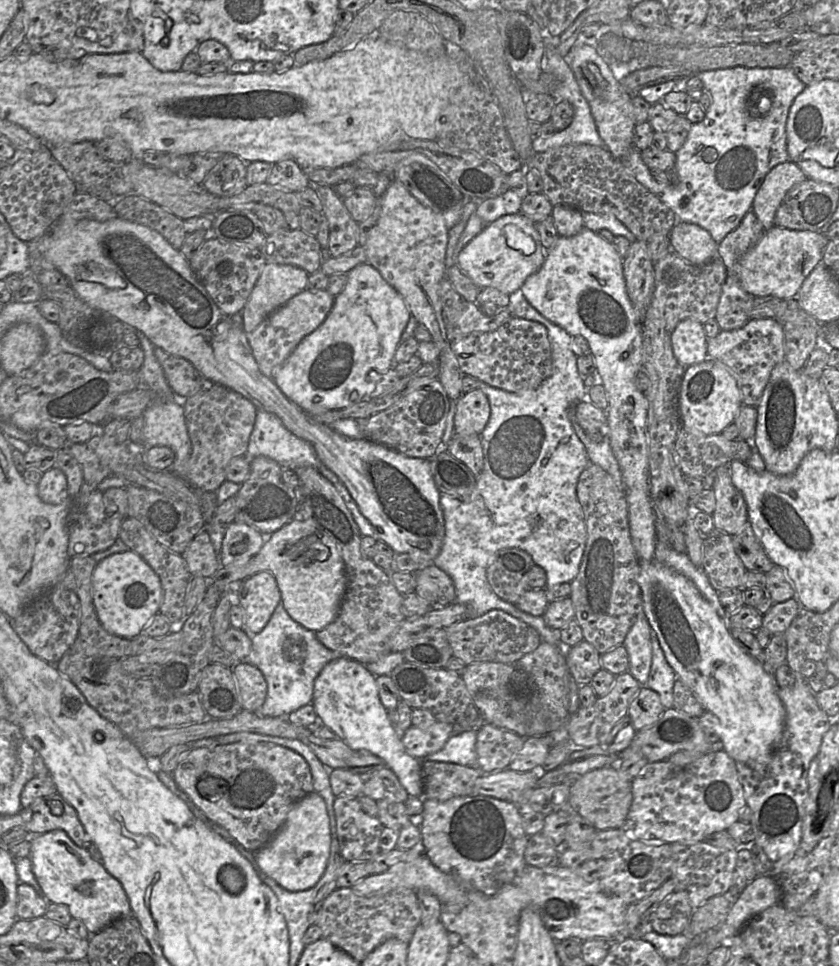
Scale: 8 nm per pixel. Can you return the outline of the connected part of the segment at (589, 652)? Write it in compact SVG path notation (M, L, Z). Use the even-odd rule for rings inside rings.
M585 640L568 648L566 652L568 669L579 686L588 685L601 669L600 656L598 651Z

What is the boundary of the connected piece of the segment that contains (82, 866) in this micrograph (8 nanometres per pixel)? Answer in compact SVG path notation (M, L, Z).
M52 830L32 835L30 842L32 871L46 900L66 906L70 916L81 920L90 935L99 932L114 920L131 914L129 900L120 882L107 872L102 863L93 860L86 848L77 846L66 832Z

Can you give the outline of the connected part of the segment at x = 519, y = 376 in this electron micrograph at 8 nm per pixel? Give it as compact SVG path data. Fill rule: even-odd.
M512 317L494 331L472 332L450 346L462 373L507 392L535 389L552 372L548 333L536 321Z

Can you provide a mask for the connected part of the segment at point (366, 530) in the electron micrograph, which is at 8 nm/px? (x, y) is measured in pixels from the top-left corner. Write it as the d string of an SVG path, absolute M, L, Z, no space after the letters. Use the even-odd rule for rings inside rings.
M258 409L257 411L254 428L249 438L247 451L244 455L249 462L257 456L271 458L279 463L283 469L296 471L298 468L310 466L318 470L333 484L339 495L342 497L347 509L350 511L355 523L357 524L361 535L374 537L374 528L371 523L362 515L347 488L340 481L337 475L320 461L312 445L286 429L282 421L275 414L263 409Z

